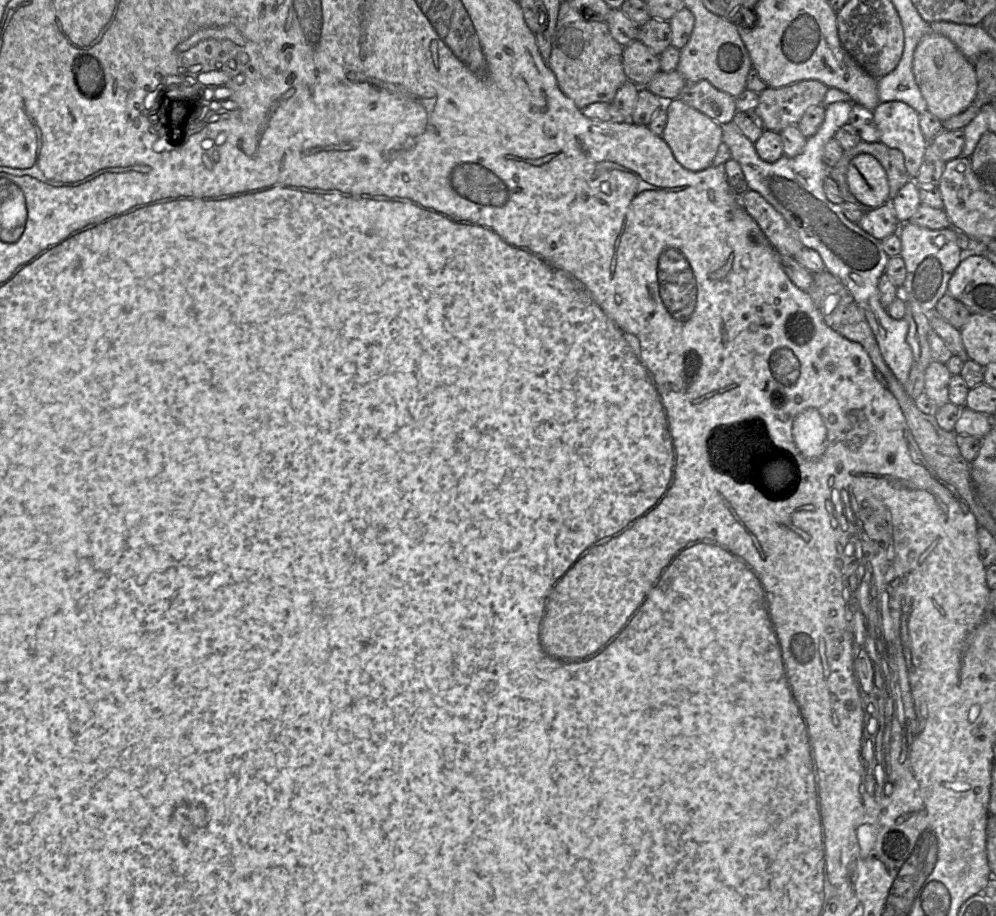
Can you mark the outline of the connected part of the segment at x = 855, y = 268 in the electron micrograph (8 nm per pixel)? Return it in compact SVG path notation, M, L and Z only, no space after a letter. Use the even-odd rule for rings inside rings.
M832 102L827 105L822 124L814 135L807 138L802 152L793 158L782 155L772 163L763 161L754 144L733 121L721 125L722 142L728 146L731 158L740 165L748 189L758 192L784 217L796 231L803 248L819 253L824 270L839 278L863 308L883 359L904 385L914 364L913 352L907 343L909 322L905 318L894 319L887 313L878 290L878 282L886 270L889 257L883 250L881 241L849 221L840 207L827 199L823 190L823 182L829 170L823 162L824 146L840 127L848 124L852 107L852 102Z

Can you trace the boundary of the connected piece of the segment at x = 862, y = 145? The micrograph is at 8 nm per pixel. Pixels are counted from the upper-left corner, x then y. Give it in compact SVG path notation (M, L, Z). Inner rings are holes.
M860 141L855 146L855 152L857 152L856 155L870 154L880 162L886 172L889 183L889 202L896 197L899 190L906 183L911 181L904 164L904 156L899 150L889 148L880 142Z

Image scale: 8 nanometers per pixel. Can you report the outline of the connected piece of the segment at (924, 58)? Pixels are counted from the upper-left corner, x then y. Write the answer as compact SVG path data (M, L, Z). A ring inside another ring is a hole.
M934 32L924 36L914 51L912 69L915 81L927 103L927 111L937 117L941 122L963 112L975 99L977 93L977 78L973 63L968 60L947 37Z

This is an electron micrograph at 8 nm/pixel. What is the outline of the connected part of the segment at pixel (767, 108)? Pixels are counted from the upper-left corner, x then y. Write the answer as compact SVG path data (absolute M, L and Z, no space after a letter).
M803 80L780 88L765 88L759 94L759 102L753 110L766 130L780 132L790 125L796 125L809 107L820 105L828 87L817 80Z

